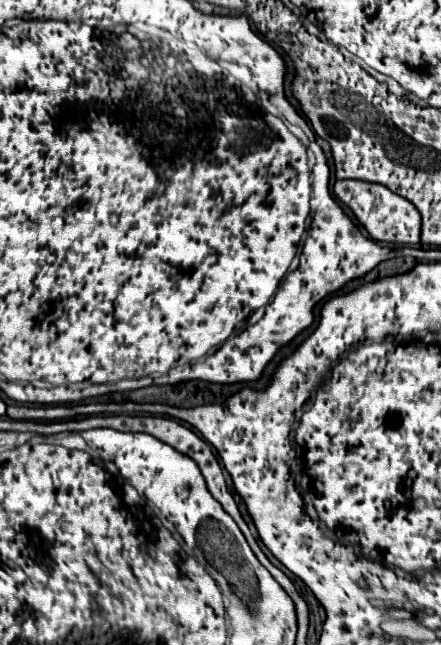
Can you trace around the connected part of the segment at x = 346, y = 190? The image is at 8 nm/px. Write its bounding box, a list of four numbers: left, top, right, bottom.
[336,181,420,245]

